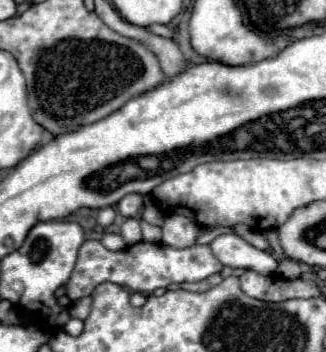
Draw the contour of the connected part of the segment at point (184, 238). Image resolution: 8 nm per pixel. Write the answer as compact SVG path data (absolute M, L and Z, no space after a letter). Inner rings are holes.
M168 214L162 226L162 242L174 248L194 246L198 234L200 234L200 226L180 214Z

